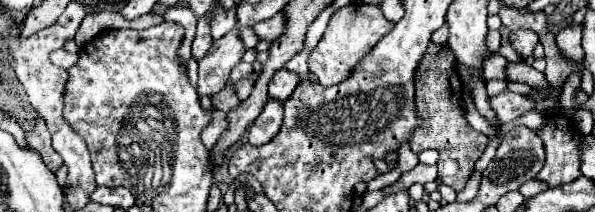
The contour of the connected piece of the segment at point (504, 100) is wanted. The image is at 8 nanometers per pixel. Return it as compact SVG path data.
M503 91L495 97L489 97L489 105L501 123L513 121L513 119L521 117L525 111L535 109L535 105L525 95L517 95L511 91Z

